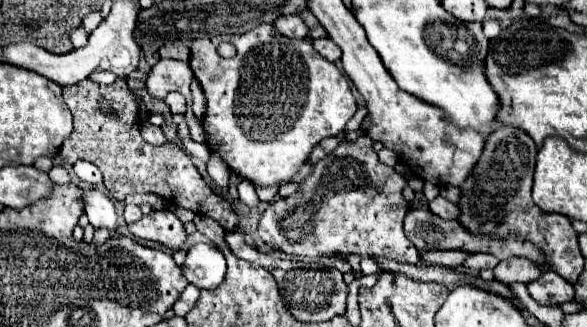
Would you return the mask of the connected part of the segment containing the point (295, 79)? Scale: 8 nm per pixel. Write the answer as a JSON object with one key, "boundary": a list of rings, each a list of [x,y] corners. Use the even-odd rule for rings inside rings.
{"boundary":[[[261,24],[235,36],[197,38],[191,44],[189,66],[207,100],[207,110],[201,120],[207,146],[221,156],[233,174],[257,186],[289,184],[307,162],[311,150],[321,140],[345,132],[345,124],[357,112],[357,102],[351,94],[347,76],[343,76],[333,62],[321,58],[309,40],[291,40],[279,34],[273,24]],[[223,40],[233,42],[237,48],[237,54],[229,60],[217,54],[217,46]]]}

